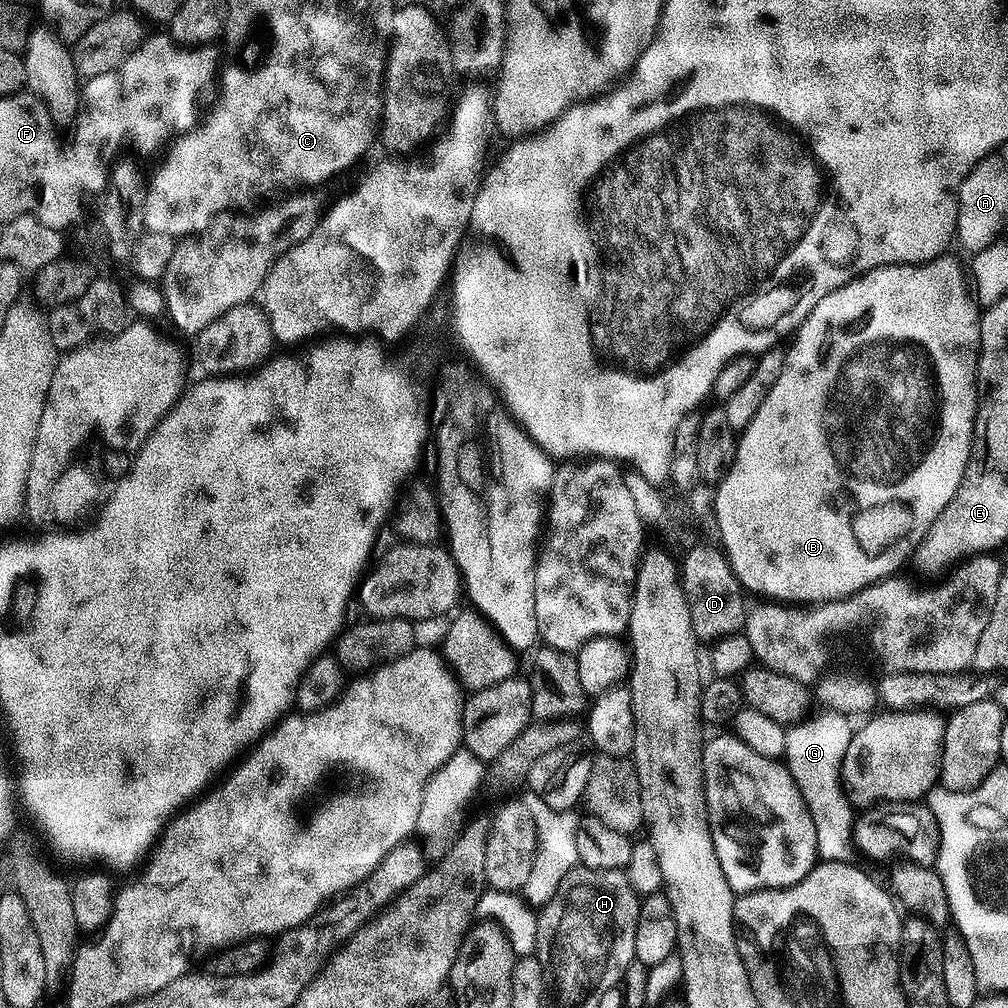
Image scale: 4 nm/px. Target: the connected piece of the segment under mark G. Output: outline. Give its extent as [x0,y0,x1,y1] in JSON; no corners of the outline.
[782,710,854,861]

